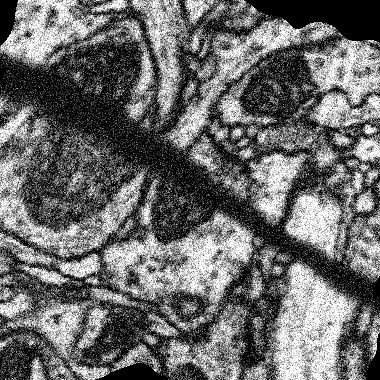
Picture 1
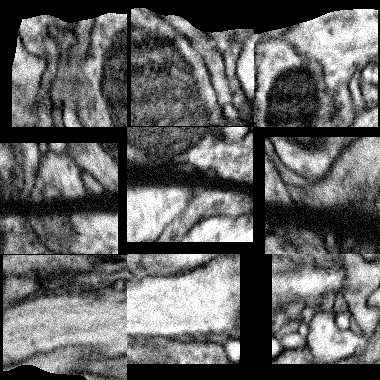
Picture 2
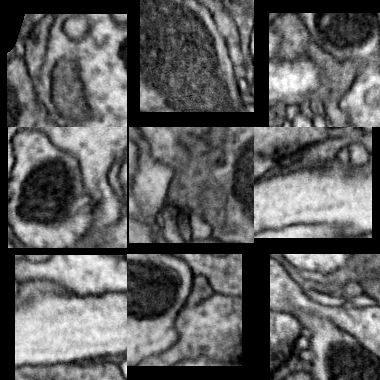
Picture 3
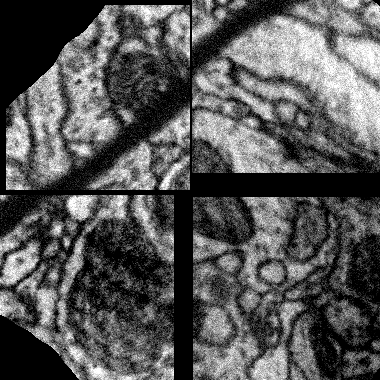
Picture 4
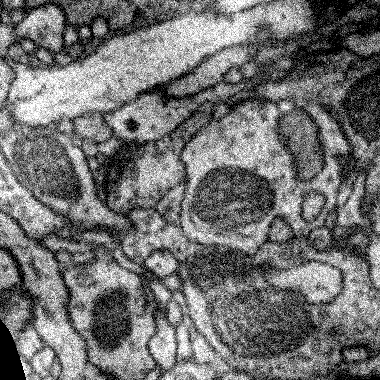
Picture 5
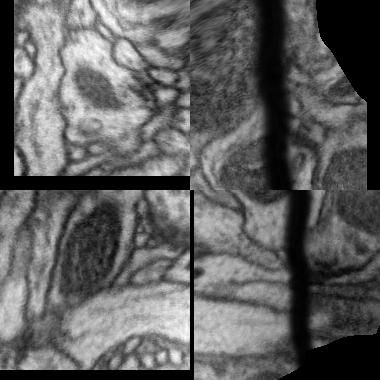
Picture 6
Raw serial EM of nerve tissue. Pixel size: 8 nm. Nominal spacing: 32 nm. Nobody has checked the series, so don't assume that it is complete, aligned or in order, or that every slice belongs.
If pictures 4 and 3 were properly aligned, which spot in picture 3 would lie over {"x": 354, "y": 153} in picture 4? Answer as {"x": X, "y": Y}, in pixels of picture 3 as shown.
{"x": 298, "y": 165}

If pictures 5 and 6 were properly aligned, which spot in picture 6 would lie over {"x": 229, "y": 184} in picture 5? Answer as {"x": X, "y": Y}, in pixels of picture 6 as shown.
{"x": 261, "y": 185}

